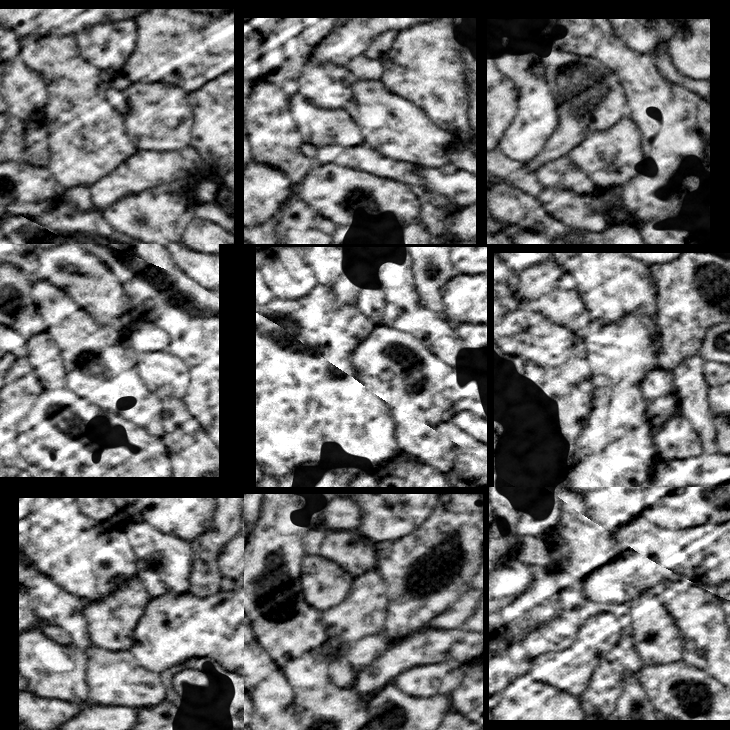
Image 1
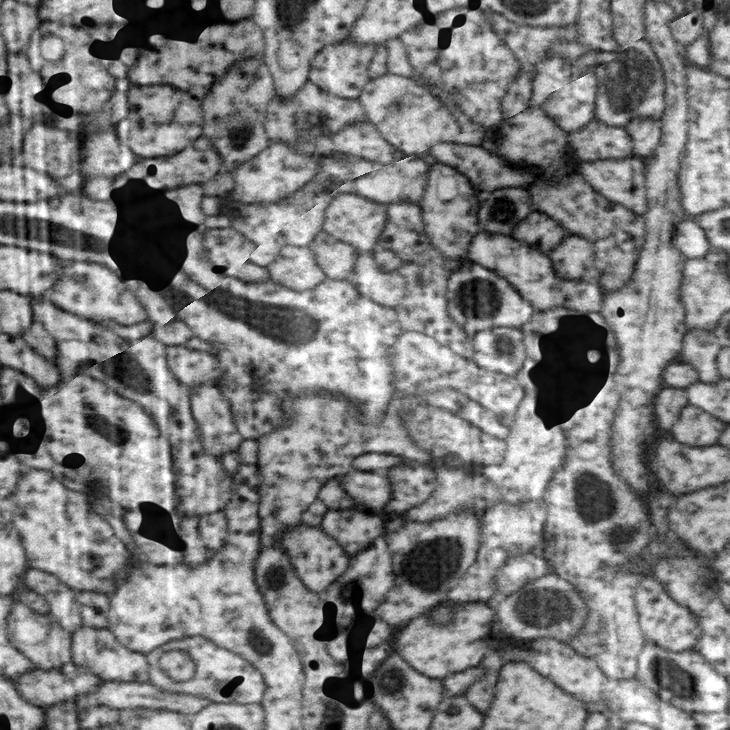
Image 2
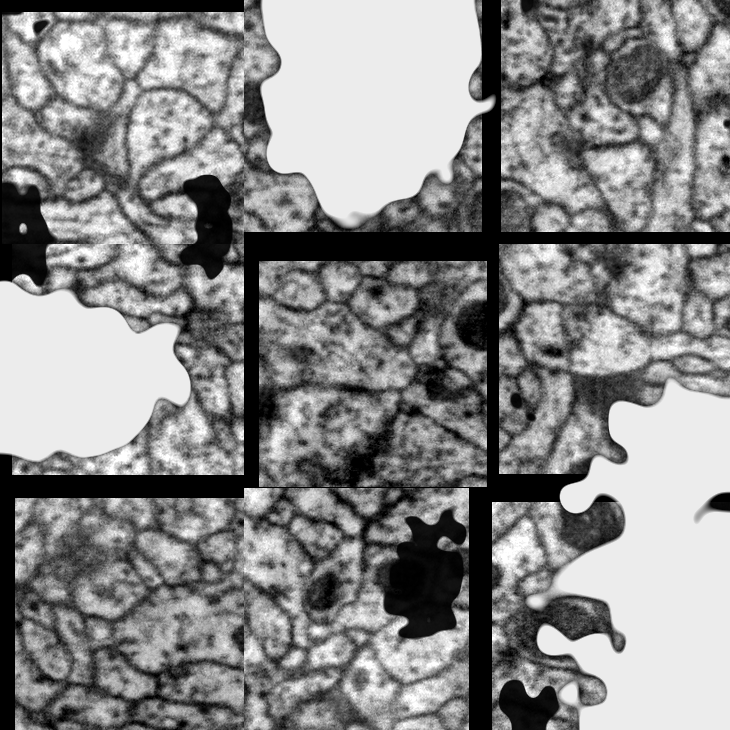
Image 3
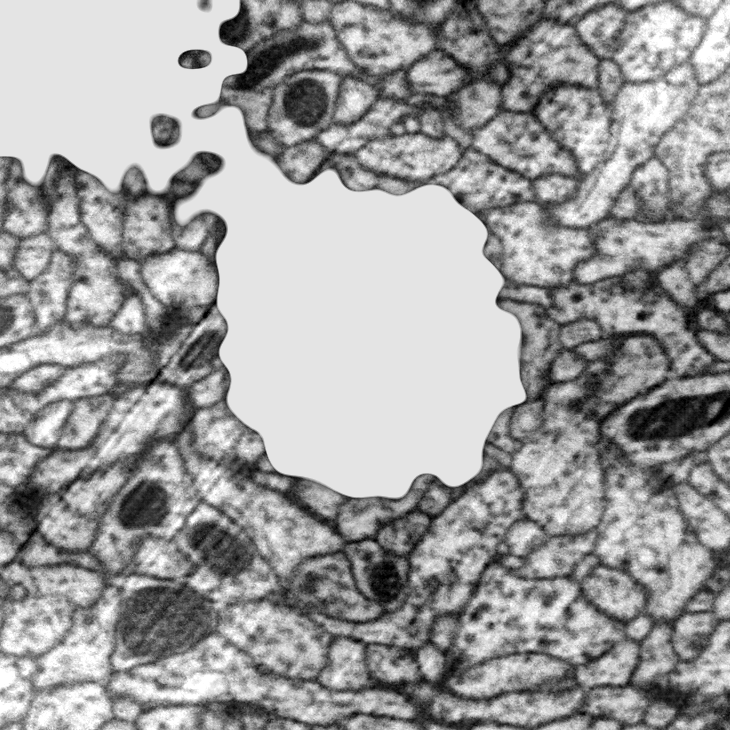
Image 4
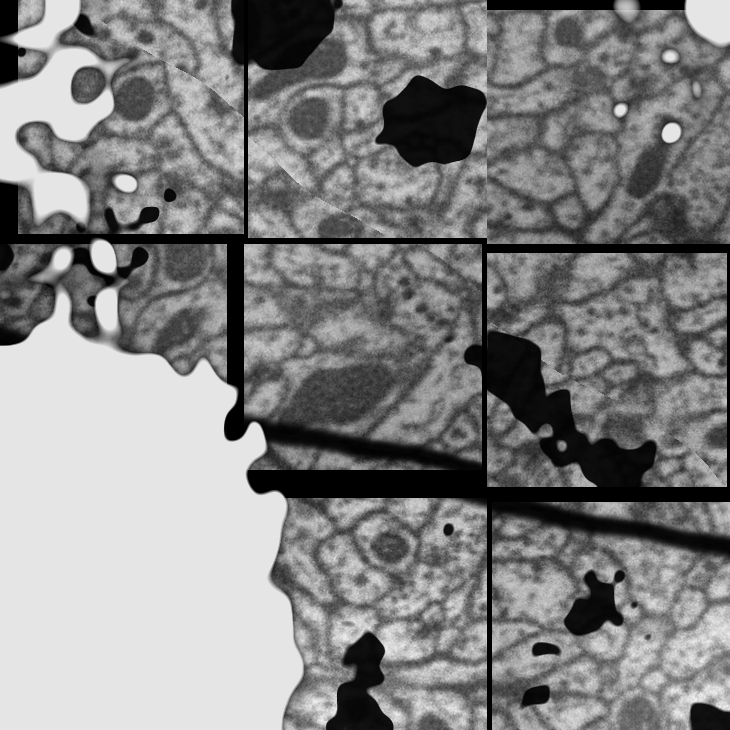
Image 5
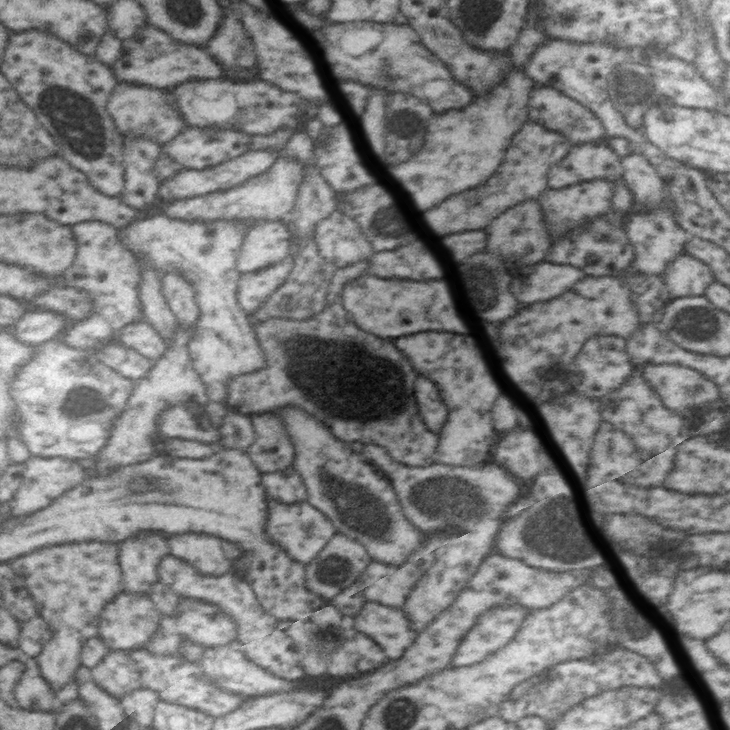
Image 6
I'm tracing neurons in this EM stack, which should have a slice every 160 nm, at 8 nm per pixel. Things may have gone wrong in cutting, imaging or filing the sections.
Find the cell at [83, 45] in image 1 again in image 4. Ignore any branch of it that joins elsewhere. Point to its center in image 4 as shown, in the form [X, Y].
[598, 31]

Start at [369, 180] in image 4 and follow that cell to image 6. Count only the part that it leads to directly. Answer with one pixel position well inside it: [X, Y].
[227, 175]

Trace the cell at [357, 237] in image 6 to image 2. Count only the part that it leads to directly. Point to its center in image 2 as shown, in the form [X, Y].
[337, 259]

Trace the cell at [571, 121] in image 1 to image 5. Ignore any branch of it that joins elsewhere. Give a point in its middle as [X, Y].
[77, 85]

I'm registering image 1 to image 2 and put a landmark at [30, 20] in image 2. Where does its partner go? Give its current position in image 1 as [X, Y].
[19, 14]

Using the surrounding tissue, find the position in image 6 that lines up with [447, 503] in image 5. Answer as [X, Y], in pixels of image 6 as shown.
[278, 533]

